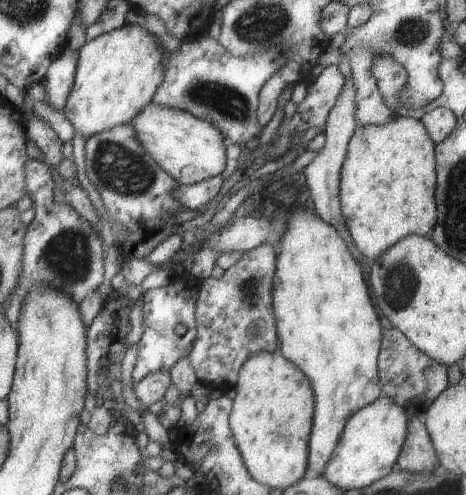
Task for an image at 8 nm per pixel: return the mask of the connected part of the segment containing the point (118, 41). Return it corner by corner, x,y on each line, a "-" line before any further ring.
131,20
116,30
87,41
76,52
74,86
63,110
76,132
88,138
113,126
130,123
139,110
152,102
164,80
162,57
155,35

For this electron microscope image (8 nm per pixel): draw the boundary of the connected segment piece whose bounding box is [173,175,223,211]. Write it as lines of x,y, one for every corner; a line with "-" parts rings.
221,175
191,185
176,183
177,187
173,193
184,209
196,211
204,204
208,204
220,192
222,183

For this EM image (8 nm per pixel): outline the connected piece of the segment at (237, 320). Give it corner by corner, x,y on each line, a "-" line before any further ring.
271,242
260,243
246,251
221,278
201,280
195,312
197,333
187,357
197,380
211,390
235,388
241,366
250,355
277,351
278,333
272,298
277,253

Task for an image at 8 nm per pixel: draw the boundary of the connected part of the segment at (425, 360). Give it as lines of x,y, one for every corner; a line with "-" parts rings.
395,327
383,331
377,367
384,394
414,414
426,411
434,399
450,385
448,367
416,348
410,339

